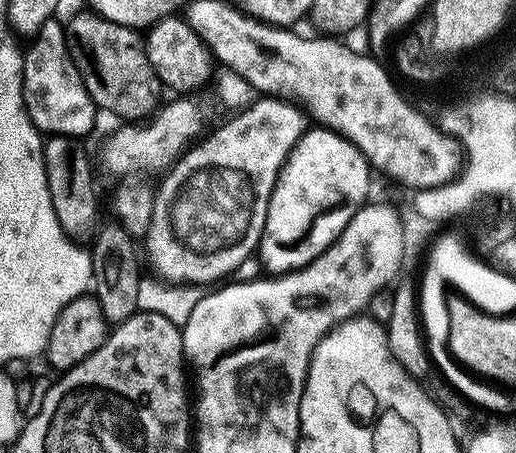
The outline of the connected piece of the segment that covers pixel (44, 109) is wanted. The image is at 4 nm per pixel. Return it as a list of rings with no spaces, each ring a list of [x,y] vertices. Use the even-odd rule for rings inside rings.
[[[50,19],[43,23],[28,45],[29,50],[26,48],[23,53],[25,66],[21,72],[21,86],[25,110],[29,112],[33,125],[45,135],[84,138],[84,133],[93,129],[95,106],[69,54],[65,25],[57,22],[57,19]]]

